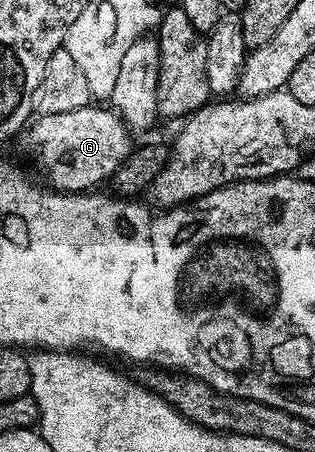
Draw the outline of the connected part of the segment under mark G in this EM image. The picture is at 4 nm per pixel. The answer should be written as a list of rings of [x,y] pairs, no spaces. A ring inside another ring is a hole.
[[[90,103],[75,111],[63,111],[60,115],[40,115],[28,126],[24,134],[25,149],[45,172],[48,188],[59,193],[96,190],[108,182],[133,152],[134,138],[124,119],[112,108],[100,109],[97,105],[100,104]]]

